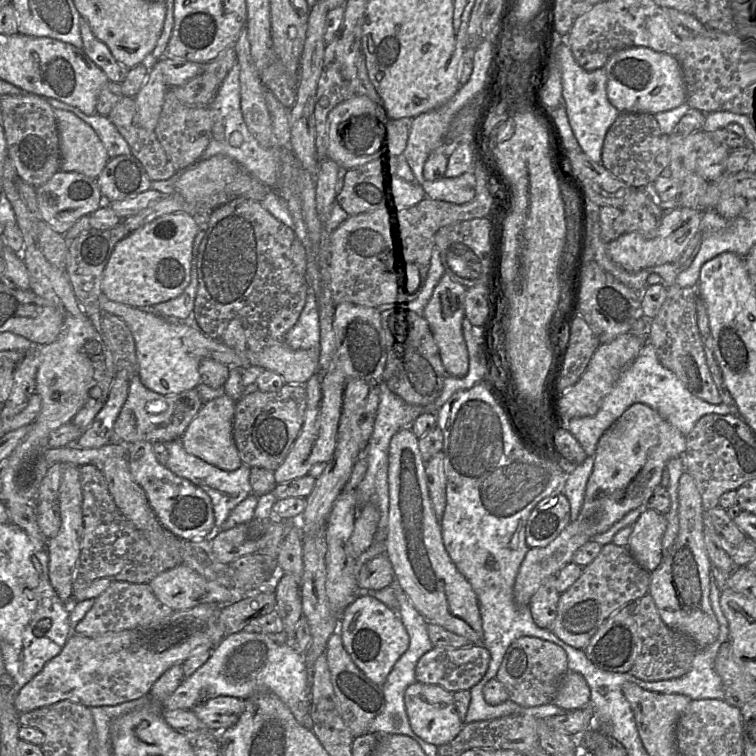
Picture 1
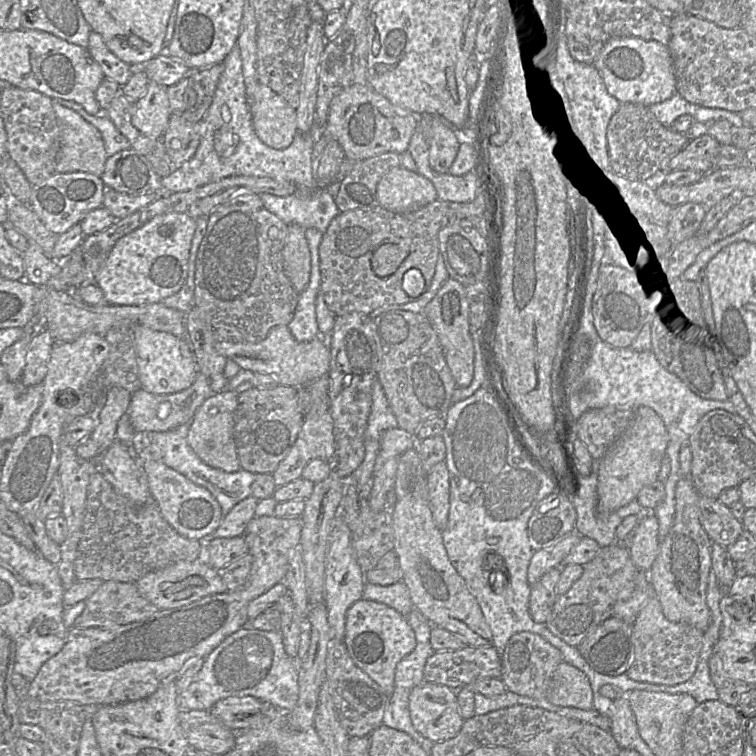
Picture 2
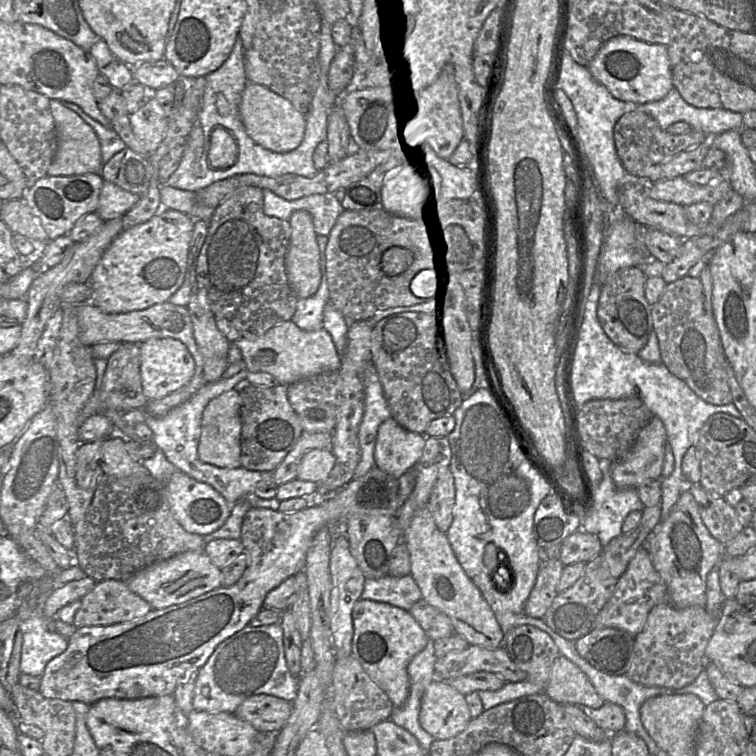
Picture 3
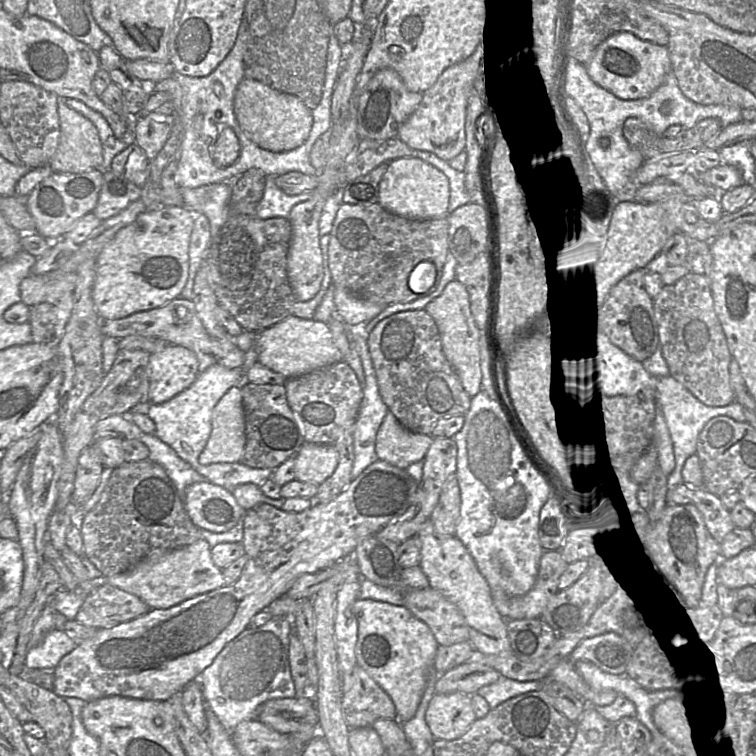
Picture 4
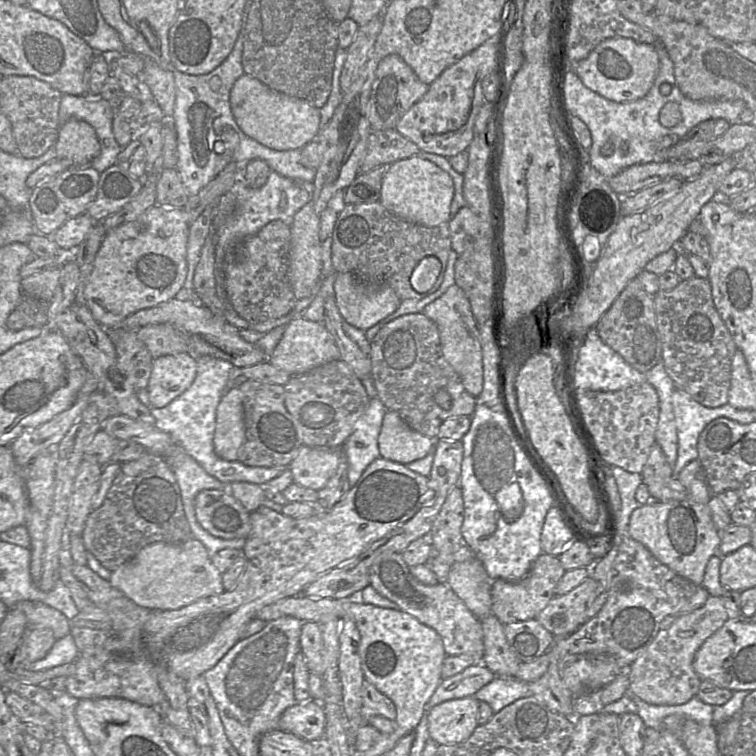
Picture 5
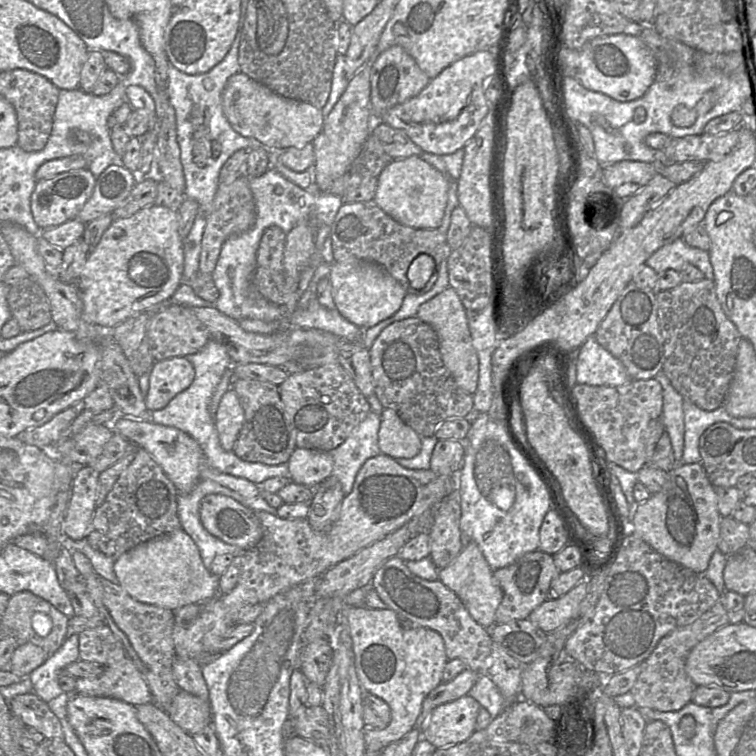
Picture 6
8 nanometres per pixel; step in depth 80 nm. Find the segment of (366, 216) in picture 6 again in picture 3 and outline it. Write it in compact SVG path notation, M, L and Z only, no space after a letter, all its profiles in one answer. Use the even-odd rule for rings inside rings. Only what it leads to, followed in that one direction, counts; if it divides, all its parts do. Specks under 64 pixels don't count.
M446 205L436 212L419 218L405 218L391 214L382 207L371 210L343 210L337 217L328 237L325 249L325 268L329 289L329 302L350 322L368 320L377 311L397 306L412 306L425 299L417 298L410 291L412 278L421 270L427 270L432 278L432 285L437 288L444 262L447 256L447 234L455 221L459 207ZM390 247L403 247L413 256L412 263L395 276L385 274L380 266L384 251Z

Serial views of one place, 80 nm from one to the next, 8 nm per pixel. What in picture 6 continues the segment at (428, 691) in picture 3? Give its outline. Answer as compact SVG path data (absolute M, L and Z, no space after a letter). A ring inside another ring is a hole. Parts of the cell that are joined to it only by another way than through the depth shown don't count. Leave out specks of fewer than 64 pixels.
M468 694L437 706L427 718L422 737L437 748L466 741L476 728L480 703Z

